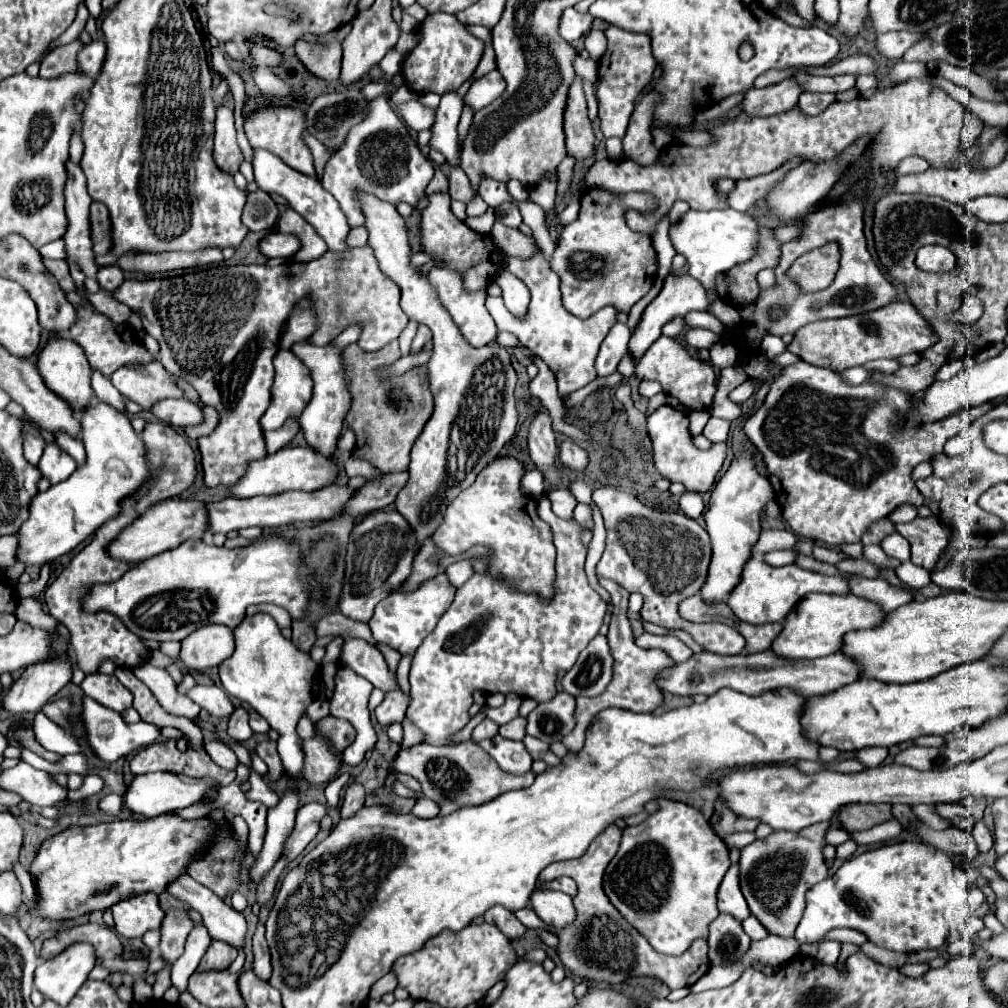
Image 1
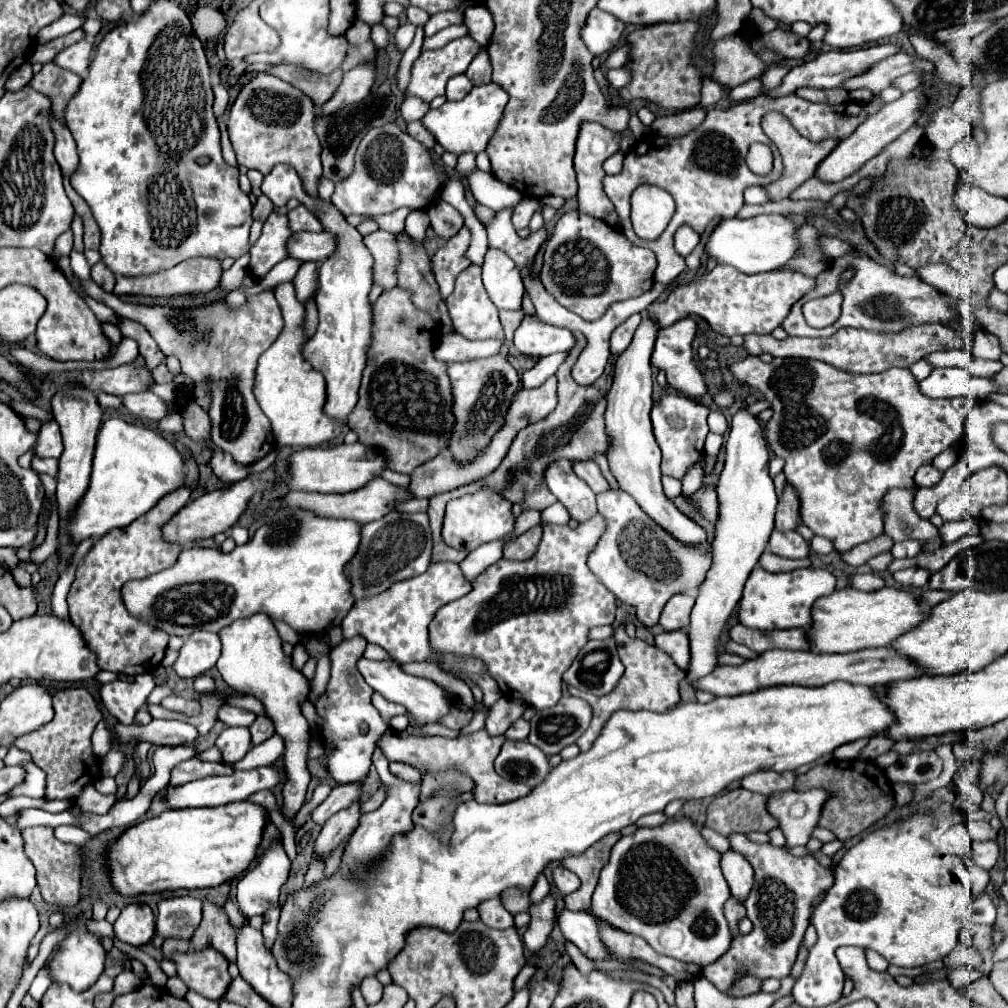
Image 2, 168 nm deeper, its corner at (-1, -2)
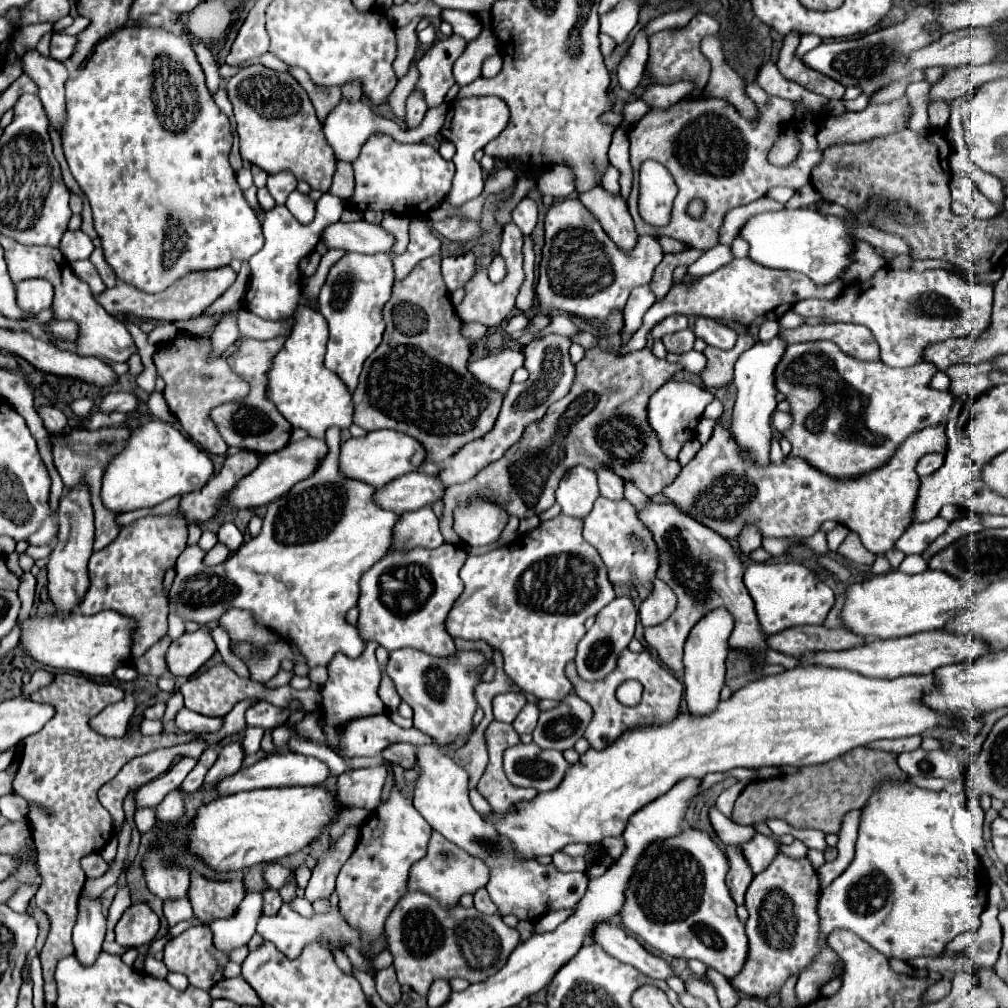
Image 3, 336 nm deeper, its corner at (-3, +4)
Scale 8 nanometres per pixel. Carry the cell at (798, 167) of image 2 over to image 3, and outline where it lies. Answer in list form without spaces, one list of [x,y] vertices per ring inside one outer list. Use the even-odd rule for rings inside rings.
[[[906,98],[894,100],[890,104],[878,104],[878,106],[870,104],[862,112],[846,112],[840,118],[830,116],[818,132],[818,148],[824,152],[826,148],[830,148],[834,144],[852,144],[852,142],[872,140],[872,138],[878,138],[878,136],[888,136],[892,132],[906,128],[908,120],[910,120],[910,104],[908,104]]]

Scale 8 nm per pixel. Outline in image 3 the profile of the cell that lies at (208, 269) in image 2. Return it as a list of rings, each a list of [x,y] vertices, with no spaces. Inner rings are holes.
[[[222,266],[216,270],[204,270],[204,272],[188,272],[182,278],[178,278],[172,286],[168,286],[162,292],[146,294],[128,282],[118,282],[114,288],[104,290],[96,300],[106,308],[110,314],[126,314],[126,316],[142,316],[142,318],[156,318],[156,320],[188,320],[192,316],[198,316],[206,306],[210,306],[218,296],[222,296],[236,280],[236,272],[230,266]]]

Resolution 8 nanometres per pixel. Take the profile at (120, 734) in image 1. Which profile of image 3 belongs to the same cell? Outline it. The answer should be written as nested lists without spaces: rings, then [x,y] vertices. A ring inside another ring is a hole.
[[[182,708],[176,716],[176,728],[178,732],[196,732],[196,734],[204,734],[204,732],[216,732],[222,728],[222,718],[210,718],[210,716],[202,716],[198,712],[192,712],[188,708]]]

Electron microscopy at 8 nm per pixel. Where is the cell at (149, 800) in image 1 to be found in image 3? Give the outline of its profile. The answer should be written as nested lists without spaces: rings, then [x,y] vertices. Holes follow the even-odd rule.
[[[284,752],[284,754],[272,754],[264,760],[258,760],[252,766],[240,768],[236,774],[230,774],[226,778],[222,778],[218,784],[214,784],[214,790],[220,796],[228,796],[228,794],[236,794],[242,790],[256,790],[256,788],[278,788],[278,786],[310,786],[310,784],[320,784],[328,778],[328,766],[322,764],[316,758],[306,758],[294,752]]]

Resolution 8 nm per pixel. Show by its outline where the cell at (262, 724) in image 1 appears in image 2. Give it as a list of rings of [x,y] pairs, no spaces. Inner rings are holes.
[[[258,716],[256,722],[252,724],[250,728],[250,734],[252,734],[252,746],[256,744],[262,744],[264,740],[268,740],[272,734],[274,734],[274,724],[270,718],[264,718],[264,716]]]

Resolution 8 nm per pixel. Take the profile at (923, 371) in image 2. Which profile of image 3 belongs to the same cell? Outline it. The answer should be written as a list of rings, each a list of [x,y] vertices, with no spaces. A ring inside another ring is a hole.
[[[954,364],[946,368],[948,376],[952,378],[952,394],[956,396],[957,403],[964,403],[969,398],[980,396],[992,388],[992,380],[988,374],[974,372],[968,364]]]

